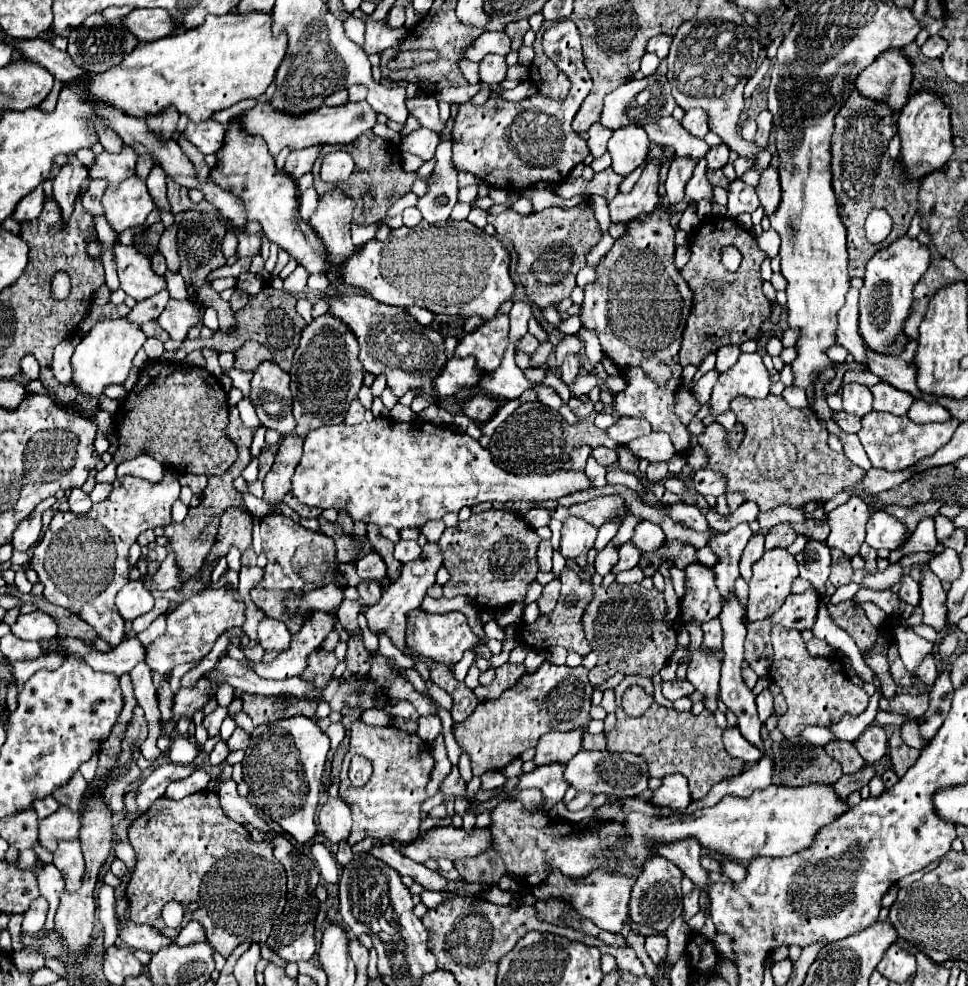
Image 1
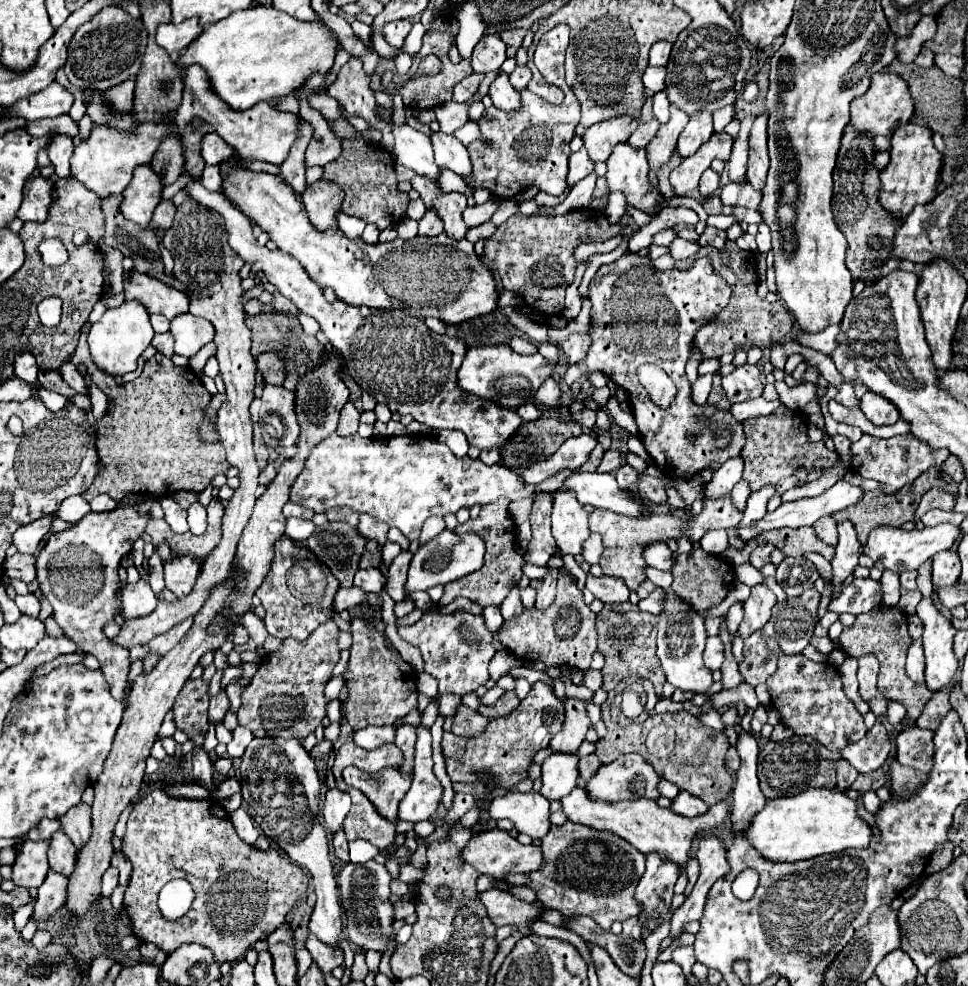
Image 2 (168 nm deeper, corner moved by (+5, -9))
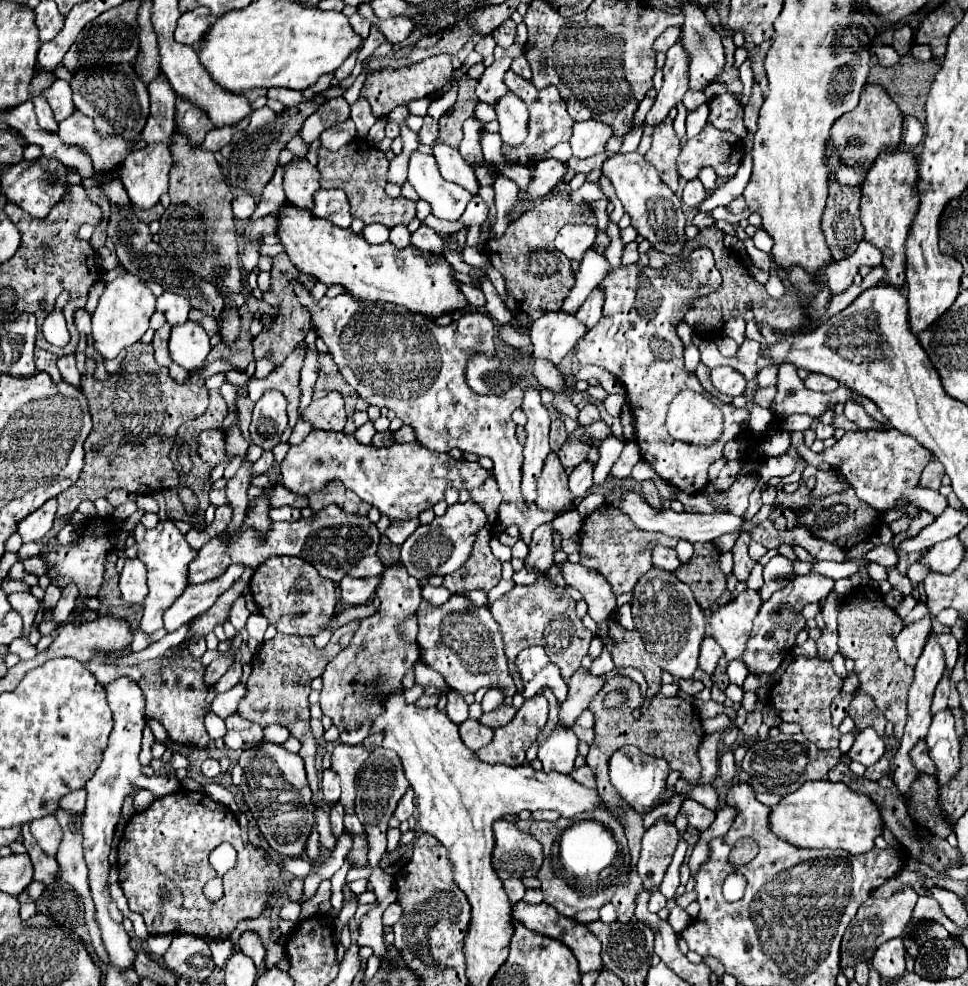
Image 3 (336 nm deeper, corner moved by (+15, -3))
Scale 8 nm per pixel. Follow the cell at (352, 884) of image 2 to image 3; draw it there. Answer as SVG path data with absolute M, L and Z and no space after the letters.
M356 815L344 817L344 827L346 827L346 831L350 831L352 835L362 835L362 837L366 837L366 831L364 831L364 827L362 827L362 823L358 821Z

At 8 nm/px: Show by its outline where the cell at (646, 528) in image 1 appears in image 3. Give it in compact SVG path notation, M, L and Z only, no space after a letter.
M656 545L652 549L652 565L660 567L660 569L666 569L666 571L674 571L674 569L678 569L680 559L678 559L678 555L676 555L674 549Z

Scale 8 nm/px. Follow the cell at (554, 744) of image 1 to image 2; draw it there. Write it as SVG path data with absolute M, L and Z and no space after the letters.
M566 699L564 709L566 709L566 719L562 725L562 731L554 735L550 747L556 753L576 753L580 743L584 741L584 735L590 727L590 719L586 713L588 701L582 699Z

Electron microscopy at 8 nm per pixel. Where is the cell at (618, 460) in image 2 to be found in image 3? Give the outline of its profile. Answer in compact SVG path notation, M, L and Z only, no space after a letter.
M582 461L570 475L570 489L576 499L584 497L586 491L592 487L592 473L594 473L594 463L592 461Z

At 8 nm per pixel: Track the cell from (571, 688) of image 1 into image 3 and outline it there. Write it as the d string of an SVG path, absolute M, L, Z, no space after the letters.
M534 695L532 699L524 701L524 705L516 711L516 715L514 715L514 719L510 723L494 729L492 741L488 745L480 747L478 751L474 751L474 755L480 761L486 761L486 763L504 763L504 765L510 765L510 767L522 765L526 749L536 743L540 731L546 725L546 719L548 719L548 701L546 701L544 695Z

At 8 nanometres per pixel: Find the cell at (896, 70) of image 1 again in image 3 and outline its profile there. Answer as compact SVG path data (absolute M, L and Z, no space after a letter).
M868 83L864 87L864 93L860 95L858 107L838 117L836 123L832 125L830 143L840 151L840 157L846 165L858 165L862 169L868 169L882 149L898 147L902 135L902 123L904 123L904 115L900 113L892 97L888 97L884 87Z

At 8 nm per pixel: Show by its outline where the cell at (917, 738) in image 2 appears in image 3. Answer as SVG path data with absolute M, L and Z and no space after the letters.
M920 739L920 741L912 747L912 751L910 751L910 761L912 761L912 765L914 765L918 771L922 771L922 773L928 773L928 775L934 775L934 773L936 773L936 767L932 765L932 759L928 757L928 745L926 745L924 739Z

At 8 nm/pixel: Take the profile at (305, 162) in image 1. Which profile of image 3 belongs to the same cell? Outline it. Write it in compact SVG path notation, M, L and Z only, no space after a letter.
M352 119L344 121L340 125L334 125L326 131L322 131L322 135L320 135L320 143L328 151L336 151L336 149L344 147L348 141L354 141L354 139L356 139L356 129L352 125Z

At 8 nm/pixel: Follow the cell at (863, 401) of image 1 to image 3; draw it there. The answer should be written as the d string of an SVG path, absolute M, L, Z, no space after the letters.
M810 373L810 377L804 383L806 383L808 389L818 391L818 393L832 393L832 391L836 391L840 387L840 383L836 379L824 377L820 373Z

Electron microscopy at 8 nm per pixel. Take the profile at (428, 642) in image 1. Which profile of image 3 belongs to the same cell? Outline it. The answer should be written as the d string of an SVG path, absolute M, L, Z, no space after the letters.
M452 595L440 607L422 601L416 619L420 627L420 661L438 671L450 689L458 691L460 695L468 695L476 693L480 687L498 685L504 695L514 695L516 685L508 673L508 659L502 649L500 629L488 607L476 607L464 595Z

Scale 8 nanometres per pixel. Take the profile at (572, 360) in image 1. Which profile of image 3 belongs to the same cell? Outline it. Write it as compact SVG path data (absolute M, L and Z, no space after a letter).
M594 289L594 293L588 295L588 299L574 313L574 317L578 321L582 321L588 329L592 329L600 321L600 317L602 317L602 303L604 303L604 293L600 289Z

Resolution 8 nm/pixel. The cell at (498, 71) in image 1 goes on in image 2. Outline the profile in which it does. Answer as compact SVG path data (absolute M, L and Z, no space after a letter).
M502 73L490 87L490 99L494 103L494 107L502 109L502 111L516 111L520 107L520 93L510 85L508 75Z

